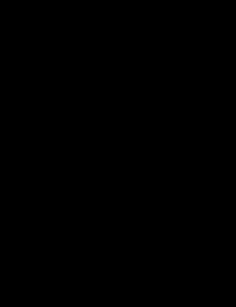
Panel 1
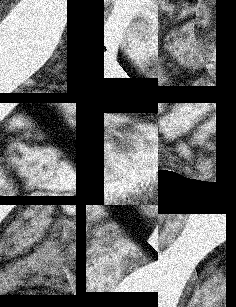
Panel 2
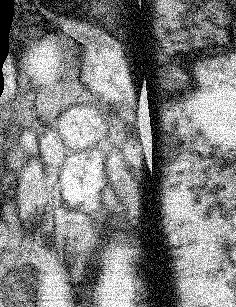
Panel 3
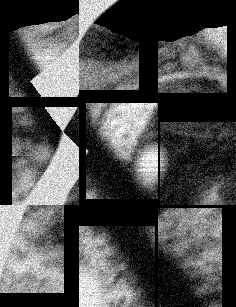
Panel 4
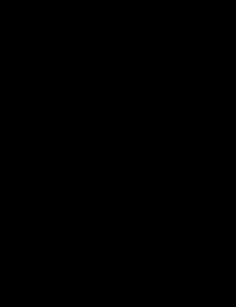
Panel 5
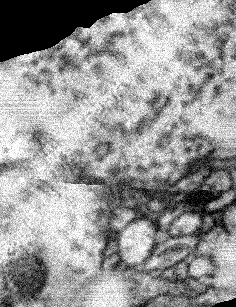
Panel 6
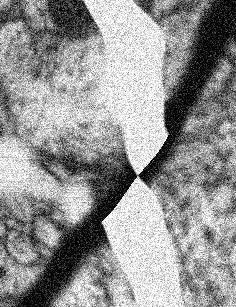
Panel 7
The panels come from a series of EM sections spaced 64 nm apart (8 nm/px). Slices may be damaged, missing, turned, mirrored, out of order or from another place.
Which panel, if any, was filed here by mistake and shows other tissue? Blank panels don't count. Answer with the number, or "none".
none

